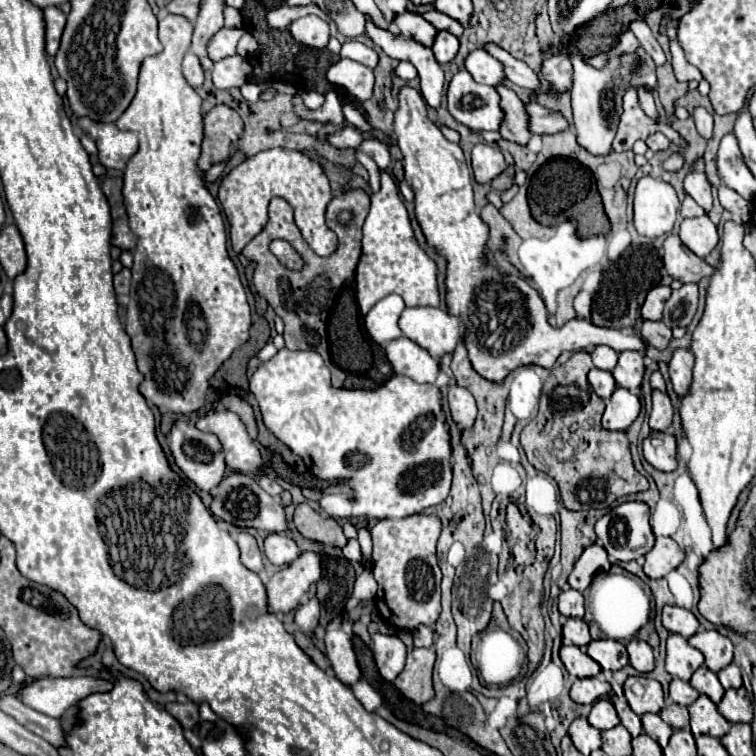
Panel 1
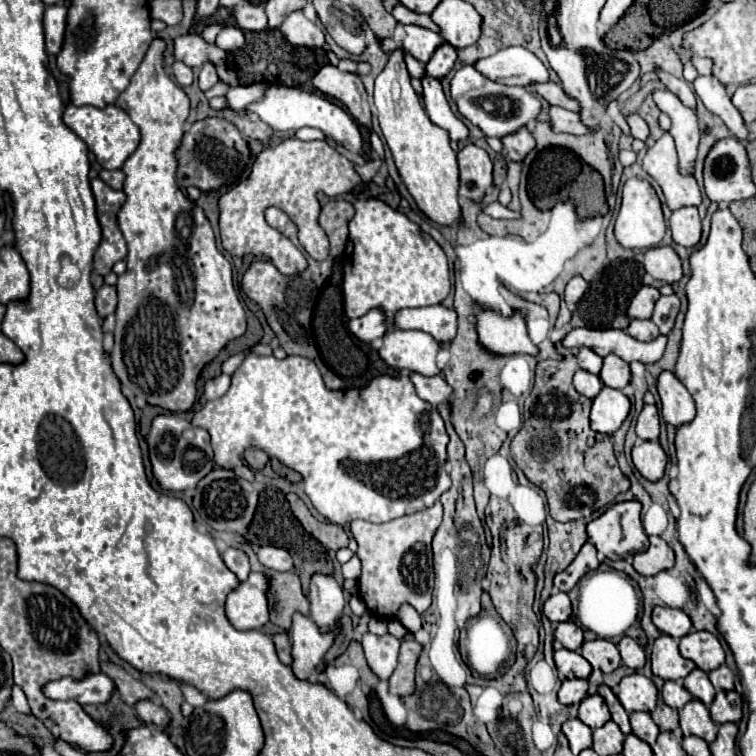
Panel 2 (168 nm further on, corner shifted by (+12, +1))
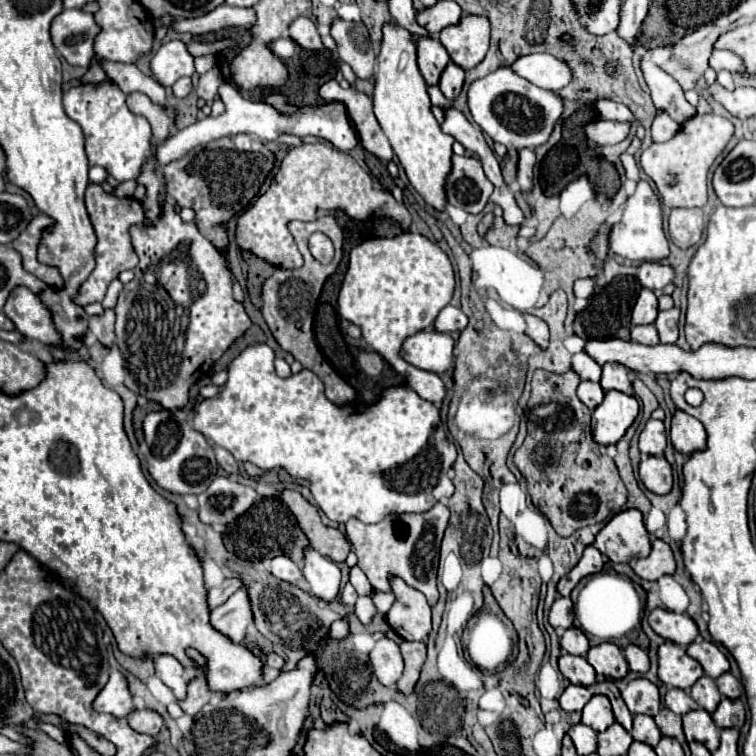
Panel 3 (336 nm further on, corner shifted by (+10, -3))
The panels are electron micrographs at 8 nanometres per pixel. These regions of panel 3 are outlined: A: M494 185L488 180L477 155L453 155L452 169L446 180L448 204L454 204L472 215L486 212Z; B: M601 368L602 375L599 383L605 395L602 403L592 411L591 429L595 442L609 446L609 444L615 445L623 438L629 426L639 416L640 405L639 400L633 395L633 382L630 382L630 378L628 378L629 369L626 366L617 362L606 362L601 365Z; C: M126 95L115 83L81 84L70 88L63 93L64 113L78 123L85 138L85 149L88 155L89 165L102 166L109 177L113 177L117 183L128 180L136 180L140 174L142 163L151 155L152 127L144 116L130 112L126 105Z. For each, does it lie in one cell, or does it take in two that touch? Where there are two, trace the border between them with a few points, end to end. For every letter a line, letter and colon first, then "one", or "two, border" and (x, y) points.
A: one
B: two, border (605, 392), (609, 389), (617, 389), (632, 395)
C: one

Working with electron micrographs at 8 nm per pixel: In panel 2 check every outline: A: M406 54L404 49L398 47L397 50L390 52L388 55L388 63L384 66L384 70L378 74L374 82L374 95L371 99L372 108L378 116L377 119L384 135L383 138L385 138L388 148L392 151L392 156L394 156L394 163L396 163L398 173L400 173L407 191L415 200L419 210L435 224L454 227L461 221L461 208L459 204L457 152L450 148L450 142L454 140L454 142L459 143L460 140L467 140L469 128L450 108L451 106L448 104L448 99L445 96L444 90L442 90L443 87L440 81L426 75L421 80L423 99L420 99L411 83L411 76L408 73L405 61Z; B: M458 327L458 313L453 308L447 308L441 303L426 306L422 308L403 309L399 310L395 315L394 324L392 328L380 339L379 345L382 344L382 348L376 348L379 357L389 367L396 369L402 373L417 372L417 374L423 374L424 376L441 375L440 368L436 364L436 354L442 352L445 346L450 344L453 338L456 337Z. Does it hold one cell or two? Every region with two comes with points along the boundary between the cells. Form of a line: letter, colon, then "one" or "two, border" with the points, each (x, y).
A: two, border (422, 99), (422, 105), (429, 119), (442, 127), (451, 139)
B: two, border (392, 327), (420, 329), (429, 333), (444, 346)

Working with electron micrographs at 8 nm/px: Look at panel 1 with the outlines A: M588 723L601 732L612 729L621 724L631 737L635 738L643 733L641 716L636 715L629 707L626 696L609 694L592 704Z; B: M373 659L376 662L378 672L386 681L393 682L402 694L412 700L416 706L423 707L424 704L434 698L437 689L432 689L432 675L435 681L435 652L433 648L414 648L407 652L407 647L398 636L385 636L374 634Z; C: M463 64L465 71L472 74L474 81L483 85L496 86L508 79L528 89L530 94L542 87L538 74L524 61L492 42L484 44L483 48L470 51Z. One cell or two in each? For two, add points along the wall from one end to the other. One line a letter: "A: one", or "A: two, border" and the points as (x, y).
A: two, border (608, 697), (607, 699), (613, 705), (620, 723)
B: two, border (407, 652), (403, 668), (392, 681)
C: two, border (482, 48), (500, 63), (505, 78)

